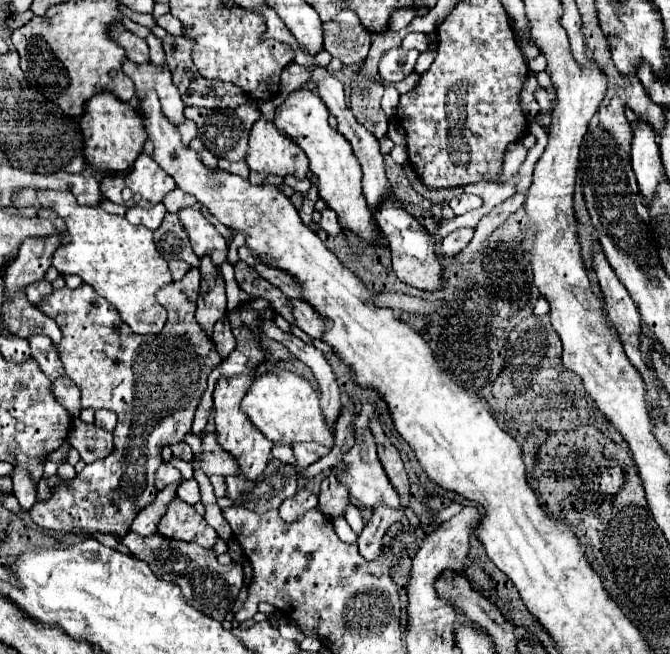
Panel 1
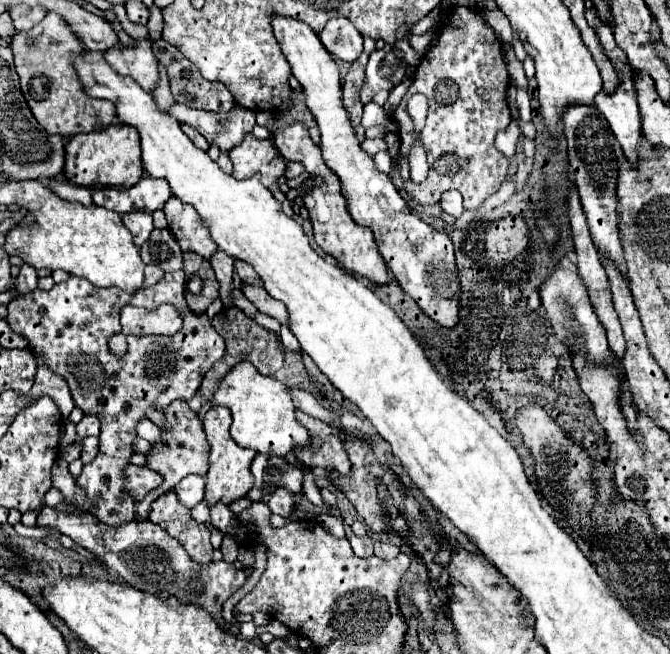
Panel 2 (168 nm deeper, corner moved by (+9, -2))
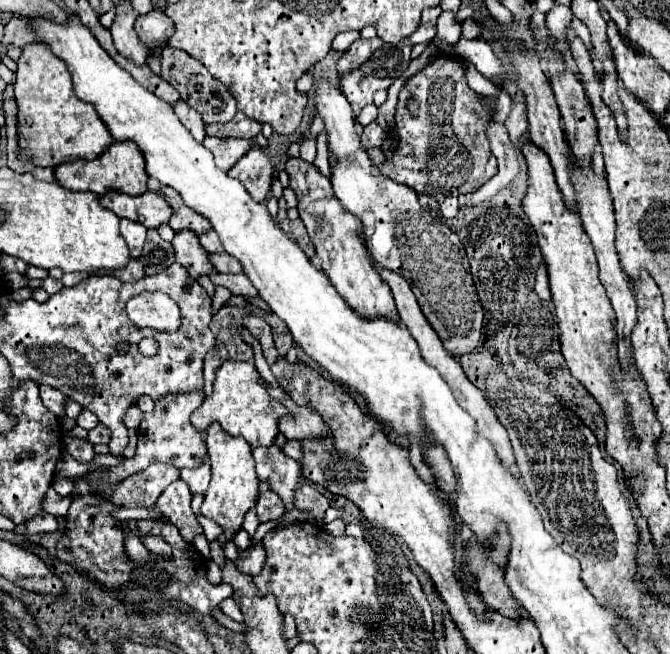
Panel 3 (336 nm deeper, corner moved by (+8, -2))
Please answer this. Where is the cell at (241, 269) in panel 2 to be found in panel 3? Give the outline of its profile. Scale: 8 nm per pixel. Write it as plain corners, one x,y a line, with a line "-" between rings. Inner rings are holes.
208,253
210,263
214,269
218,269
220,273
242,273
242,265
238,263
238,259
234,259
232,255
224,253

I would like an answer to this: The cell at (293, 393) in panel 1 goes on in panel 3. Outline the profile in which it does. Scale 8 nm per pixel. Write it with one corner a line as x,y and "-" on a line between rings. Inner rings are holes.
226,361
218,367
214,379
214,393
204,399
204,403
192,413
192,425
196,431
204,433
214,421
234,437
244,437
252,449
270,447
278,435
278,419
286,415
286,407
272,399
260,383
254,383
256,367
244,361

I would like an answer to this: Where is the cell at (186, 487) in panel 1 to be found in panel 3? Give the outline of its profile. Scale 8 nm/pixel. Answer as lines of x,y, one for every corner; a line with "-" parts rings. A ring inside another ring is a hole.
202,463
196,469
182,469
180,477
188,483
192,493
204,493
210,483
210,465

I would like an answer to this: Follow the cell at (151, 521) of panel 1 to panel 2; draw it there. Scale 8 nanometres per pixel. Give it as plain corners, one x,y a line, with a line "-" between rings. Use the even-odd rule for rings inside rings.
173,401
169,405
169,411
165,411
165,419
169,429
163,431
163,439
153,445
153,453
147,455
147,465
163,475
163,483
145,495
141,503
137,503
137,511
149,511
149,505
153,499
159,499
161,495
175,489
175,485
187,477
187,475
207,475
207,439
201,425
201,419
187,407
187,401

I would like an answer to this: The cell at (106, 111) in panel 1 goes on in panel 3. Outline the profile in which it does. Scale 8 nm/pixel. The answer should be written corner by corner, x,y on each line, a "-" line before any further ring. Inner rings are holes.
132,141
112,143
94,161
76,159
76,161
62,163
54,169
54,175
56,175
56,181
64,189
72,189
72,191
76,191
76,189
78,191
92,191
96,195
104,195
104,191
122,191
126,195
142,195
148,191
148,187
146,187
148,173
144,169
144,157

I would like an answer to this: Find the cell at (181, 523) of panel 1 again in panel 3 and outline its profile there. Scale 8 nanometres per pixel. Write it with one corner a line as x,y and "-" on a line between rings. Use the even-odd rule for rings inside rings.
180,479
180,481
174,481
160,495
160,499
156,503
156,511
164,513
168,517
168,521
178,527
178,531
186,543
192,543
194,537
202,533
202,527
198,525
196,515
190,509
190,499
192,499
192,493
190,493
188,485

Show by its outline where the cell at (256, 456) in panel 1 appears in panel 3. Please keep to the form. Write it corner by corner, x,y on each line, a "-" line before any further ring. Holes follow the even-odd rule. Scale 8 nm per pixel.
212,423
206,433
206,447
208,447
208,461
212,465
212,481
208,491
204,493
204,503
200,507
202,515
216,521
228,541
242,529
242,521
246,511
250,511
258,501
258,477
254,471
252,449
246,441
238,441
236,437
228,435
218,423

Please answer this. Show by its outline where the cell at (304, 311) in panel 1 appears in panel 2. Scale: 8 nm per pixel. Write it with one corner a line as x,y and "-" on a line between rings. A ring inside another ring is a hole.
243,285
243,293
245,297
265,315
277,319
281,325
289,325
289,313
283,307
281,301
273,299
263,287
253,287
253,285

